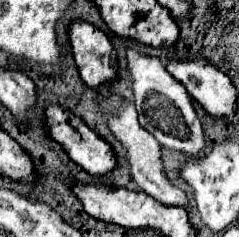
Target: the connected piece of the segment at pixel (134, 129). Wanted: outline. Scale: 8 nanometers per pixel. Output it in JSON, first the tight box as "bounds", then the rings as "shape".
{"bounds":[101,94,189,208],"shape":[[[115,94],[109,98],[101,98],[101,104],[105,104],[109,118],[107,124],[111,128],[111,132],[117,136],[117,140],[123,142],[123,146],[127,148],[127,158],[131,164],[131,176],[137,182],[137,186],[147,192],[149,196],[153,196],[157,202],[163,202],[165,206],[179,206],[179,208],[189,208],[189,200],[187,194],[177,188],[163,172],[163,160],[161,160],[161,144],[155,140],[153,134],[149,134],[139,122],[137,122],[137,110],[133,104],[129,102],[121,102]]]}

